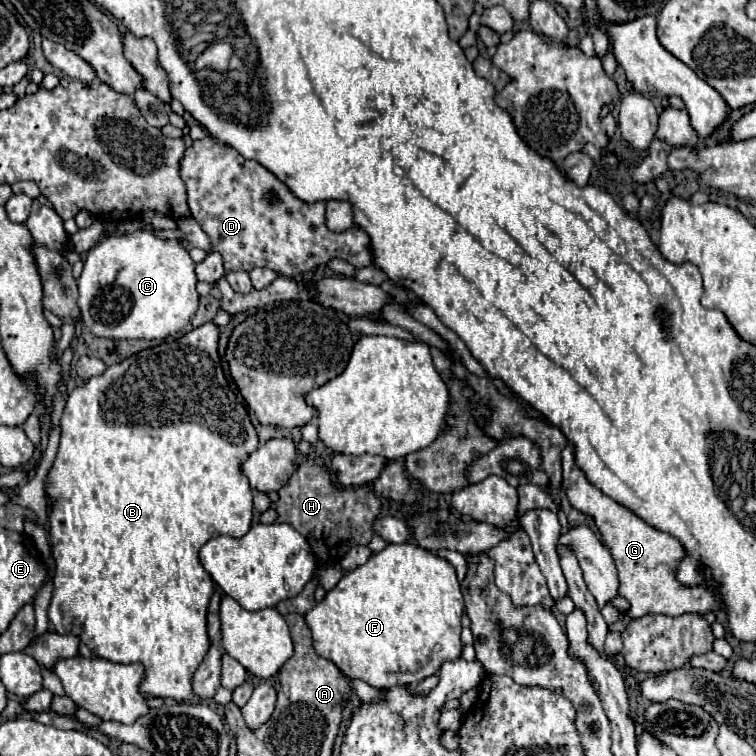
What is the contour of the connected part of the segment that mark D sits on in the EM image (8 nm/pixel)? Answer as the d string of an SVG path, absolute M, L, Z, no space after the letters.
M206 136L186 148L180 176L186 184L192 218L208 234L212 250L224 258L226 272L264 266L276 274L294 278L330 258L348 260L362 268L372 264L368 236L352 226L346 232L330 232L324 224L324 202L306 204L292 196L272 172L254 160L246 160L232 146Z

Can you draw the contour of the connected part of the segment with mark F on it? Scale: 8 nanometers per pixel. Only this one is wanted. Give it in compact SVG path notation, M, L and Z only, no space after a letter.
M388 544L366 564L346 572L336 588L308 610L304 618L312 630L314 650L318 656L332 660L350 678L364 680L378 690L390 690L394 686L418 684L436 674L440 664L456 660L456 656L462 654L462 608L464 600L460 594L460 582L456 570L446 560L416 544Z

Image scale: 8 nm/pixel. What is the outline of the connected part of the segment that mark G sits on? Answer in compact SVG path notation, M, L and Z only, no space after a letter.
M568 444L562 450L562 468L564 468L564 480L562 488L566 490L566 496L570 504L580 510L582 514L588 514L594 518L598 532L602 536L604 546L610 550L614 564L618 568L620 578L620 596L624 596L632 608L628 614L610 624L610 630L624 632L628 624L636 618L642 618L646 614L666 614L666 616L682 616L688 612L710 612L720 608L718 596L714 596L708 586L696 586L696 588L684 588L676 580L676 566L684 556L684 550L680 542L652 526L648 526L644 520L640 520L634 512L628 508L616 504L612 498L604 496L596 486L592 486L586 476L580 472L580 468L574 462L574 448Z

